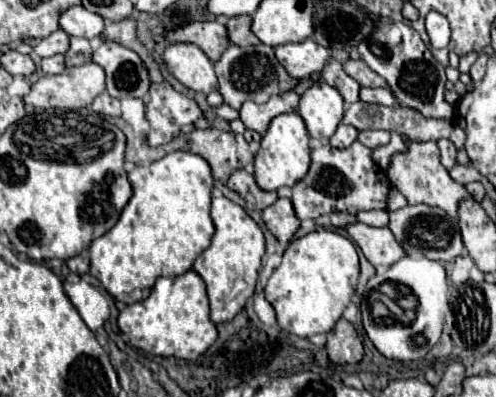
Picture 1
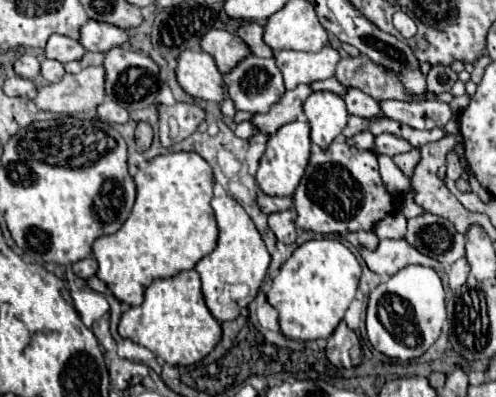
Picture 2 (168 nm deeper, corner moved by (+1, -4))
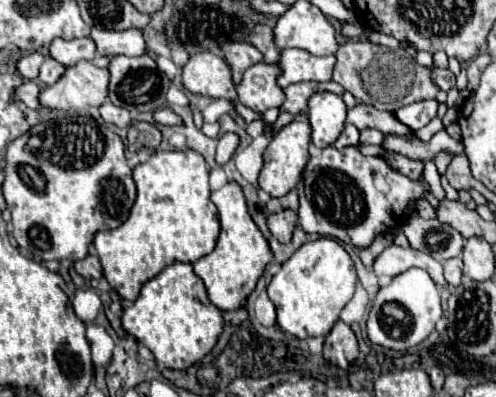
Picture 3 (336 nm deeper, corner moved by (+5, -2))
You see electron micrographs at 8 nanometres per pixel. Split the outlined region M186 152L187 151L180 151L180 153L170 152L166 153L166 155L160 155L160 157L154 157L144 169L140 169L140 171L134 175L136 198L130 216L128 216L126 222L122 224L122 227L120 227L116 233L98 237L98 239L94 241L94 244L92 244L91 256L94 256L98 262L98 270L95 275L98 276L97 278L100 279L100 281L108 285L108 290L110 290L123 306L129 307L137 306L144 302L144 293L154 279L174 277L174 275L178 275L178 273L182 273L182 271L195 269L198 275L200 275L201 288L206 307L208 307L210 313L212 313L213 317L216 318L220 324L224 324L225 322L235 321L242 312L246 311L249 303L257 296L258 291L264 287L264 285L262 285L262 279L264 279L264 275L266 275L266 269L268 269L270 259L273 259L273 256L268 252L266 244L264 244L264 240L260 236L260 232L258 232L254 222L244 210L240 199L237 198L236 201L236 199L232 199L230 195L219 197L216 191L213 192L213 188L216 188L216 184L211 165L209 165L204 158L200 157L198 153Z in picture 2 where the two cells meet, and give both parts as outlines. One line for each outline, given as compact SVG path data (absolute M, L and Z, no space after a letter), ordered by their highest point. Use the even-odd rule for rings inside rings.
M180 151L180 153L170 152L166 155L160 155L160 157L154 157L144 169L140 169L136 175L134 175L134 184L136 185L136 198L134 205L132 207L132 212L126 222L122 224L122 227L116 231L116 233L111 233L111 235L105 235L103 237L98 237L94 244L92 244L91 256L94 256L98 262L98 270L95 275L97 275L100 281L103 281L108 285L108 290L121 302L123 306L137 306L144 302L144 293L154 279L161 279L167 277L174 277L182 271L189 271L194 269L196 263L206 257L206 255L212 253L216 248L218 242L219 229L217 227L217 221L214 215L214 210L212 209L211 202L216 194L216 191L213 192L213 188L216 188L216 184L213 176L213 169L207 161L200 157L198 153L186 153L187 151Z
M215 194L211 206L219 229L218 242L214 251L202 257L194 269L200 275L206 307L220 324L224 324L235 321L246 311L249 303L264 287L262 279L273 256L268 252L260 232L244 210L240 199L236 201L230 195L219 197L219 194Z

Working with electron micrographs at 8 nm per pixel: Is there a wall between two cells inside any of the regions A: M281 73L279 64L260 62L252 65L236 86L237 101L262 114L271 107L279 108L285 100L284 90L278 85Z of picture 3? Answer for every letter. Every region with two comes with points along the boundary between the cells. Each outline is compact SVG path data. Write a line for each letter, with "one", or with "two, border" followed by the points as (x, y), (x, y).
A: one

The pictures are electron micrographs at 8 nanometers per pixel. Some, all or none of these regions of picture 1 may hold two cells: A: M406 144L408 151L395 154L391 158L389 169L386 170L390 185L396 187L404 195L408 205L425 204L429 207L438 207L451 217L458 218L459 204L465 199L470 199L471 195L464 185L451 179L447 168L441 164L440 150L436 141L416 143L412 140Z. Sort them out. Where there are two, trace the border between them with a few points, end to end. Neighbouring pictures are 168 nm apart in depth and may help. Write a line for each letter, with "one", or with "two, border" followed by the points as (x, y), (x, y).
A: one

